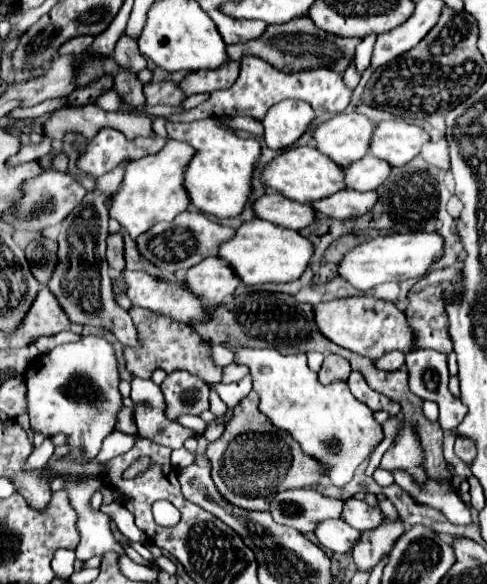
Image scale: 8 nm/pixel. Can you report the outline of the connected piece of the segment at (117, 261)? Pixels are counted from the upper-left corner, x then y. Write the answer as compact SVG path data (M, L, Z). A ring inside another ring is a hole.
M122 232L107 237L106 260L112 269L122 273L125 270L124 239Z

